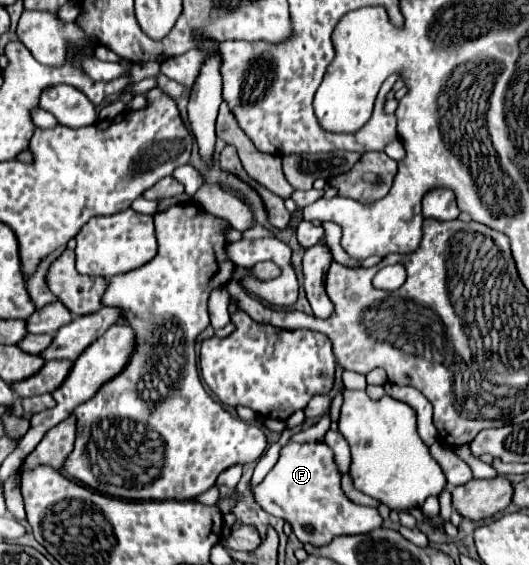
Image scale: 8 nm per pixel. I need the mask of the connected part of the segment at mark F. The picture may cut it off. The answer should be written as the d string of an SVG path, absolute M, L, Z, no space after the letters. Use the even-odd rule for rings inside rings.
M289 441L281 453L275 467L267 477L253 489L257 503L271 515L287 519L293 525L295 537L301 543L327 545L337 535L357 535L371 533L381 527L381 517L377 509L351 503L339 487L339 471L335 469L333 453L325 443L293 443ZM303 525L313 525L313 535L305 535Z

